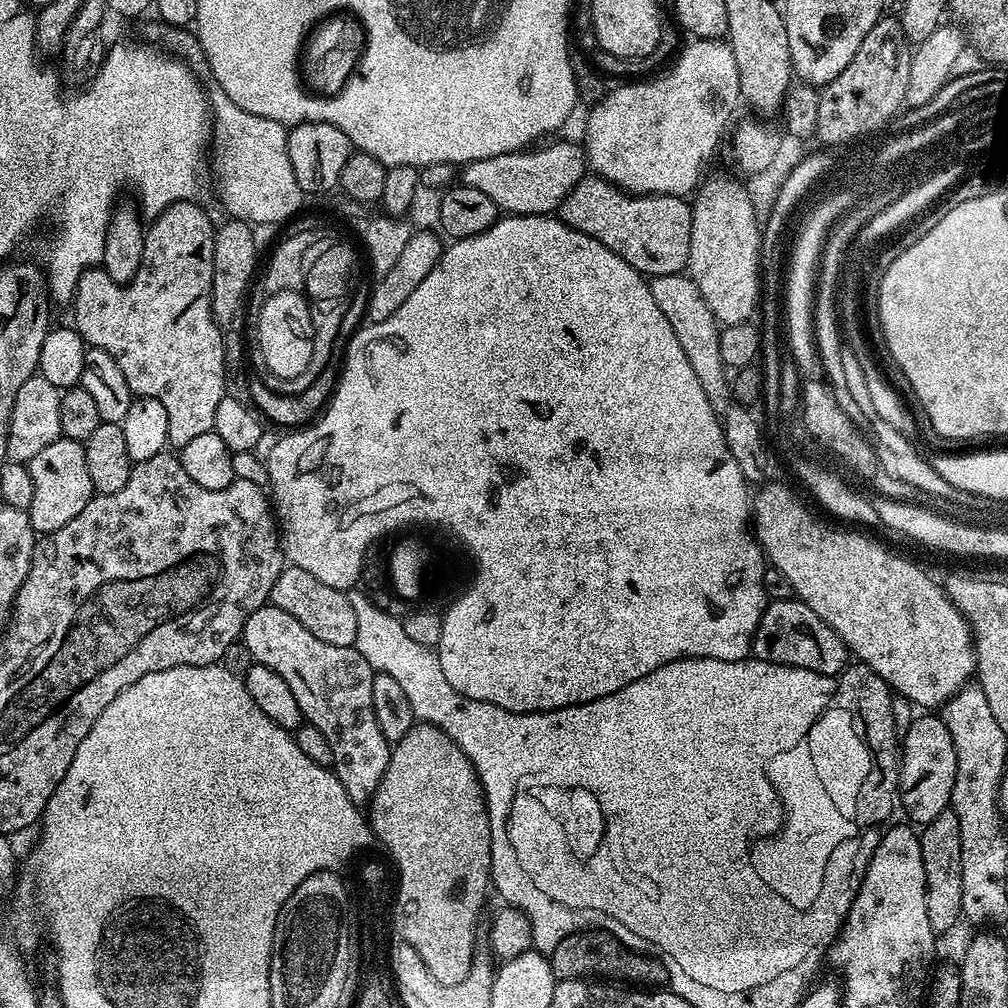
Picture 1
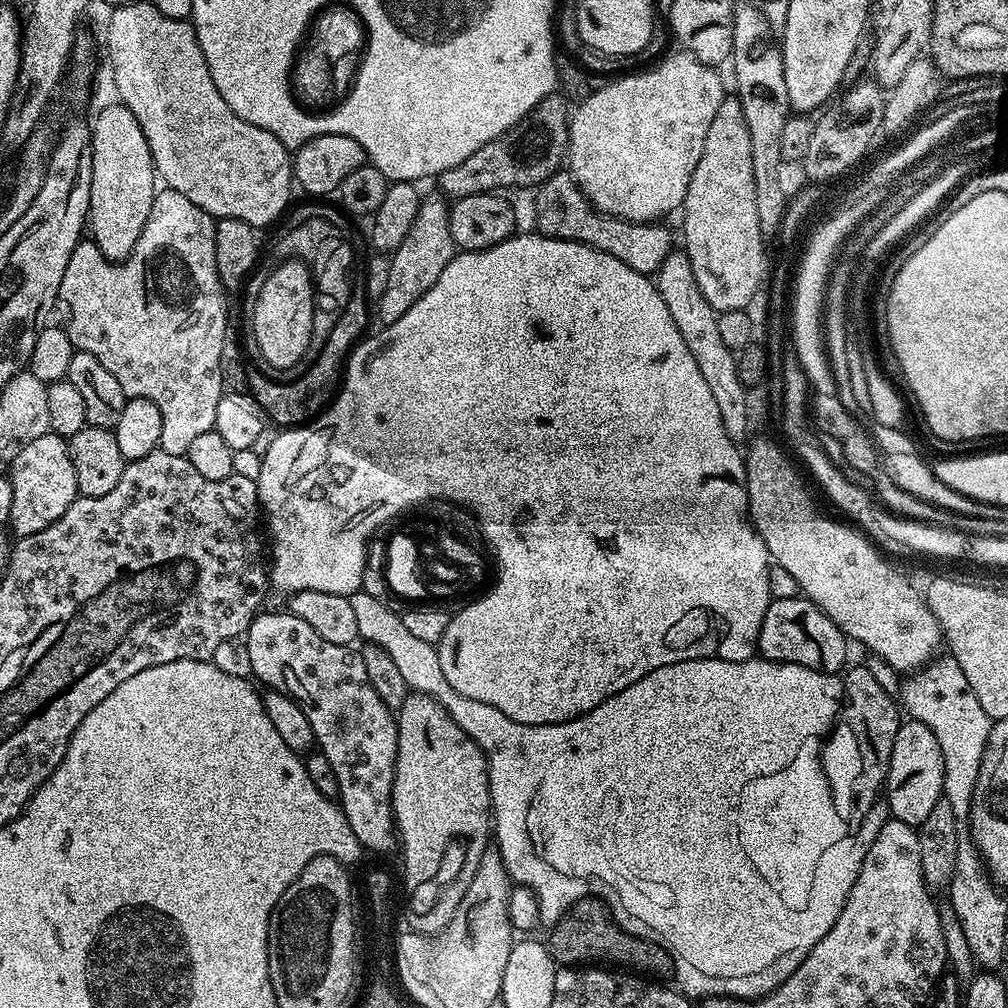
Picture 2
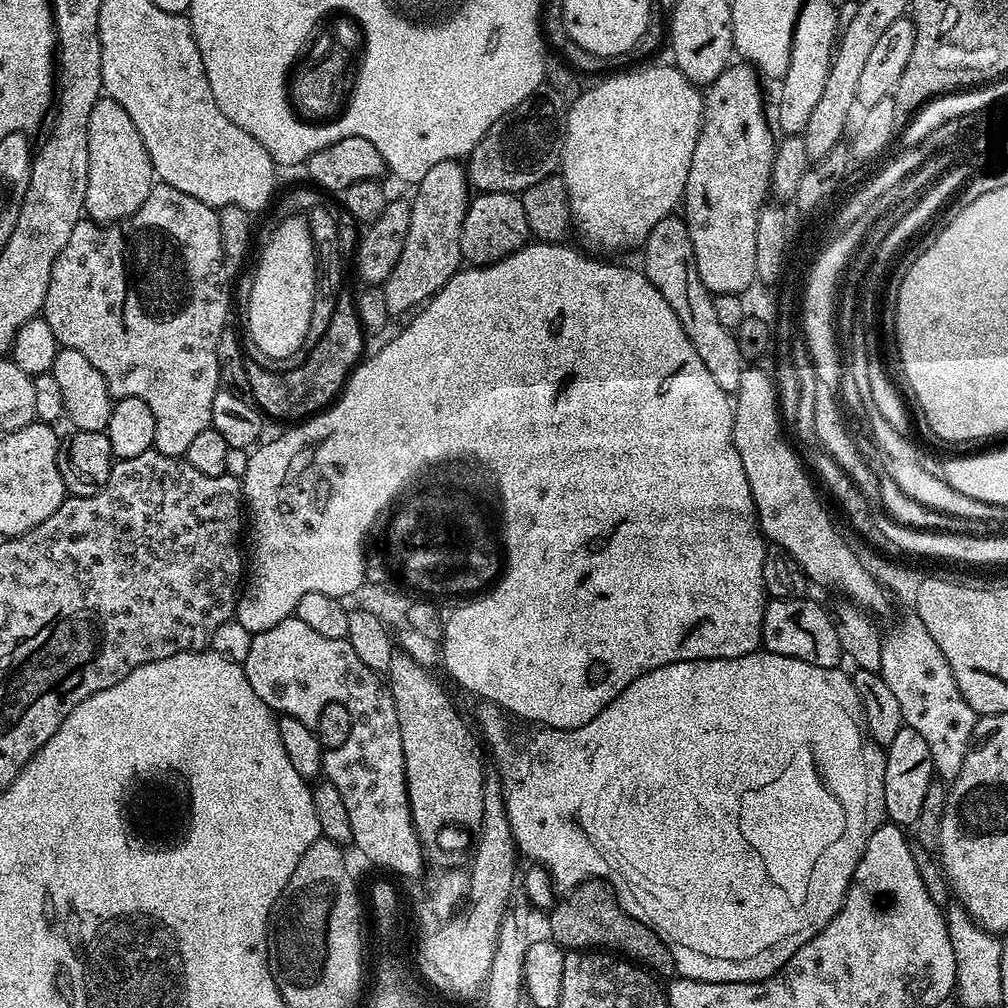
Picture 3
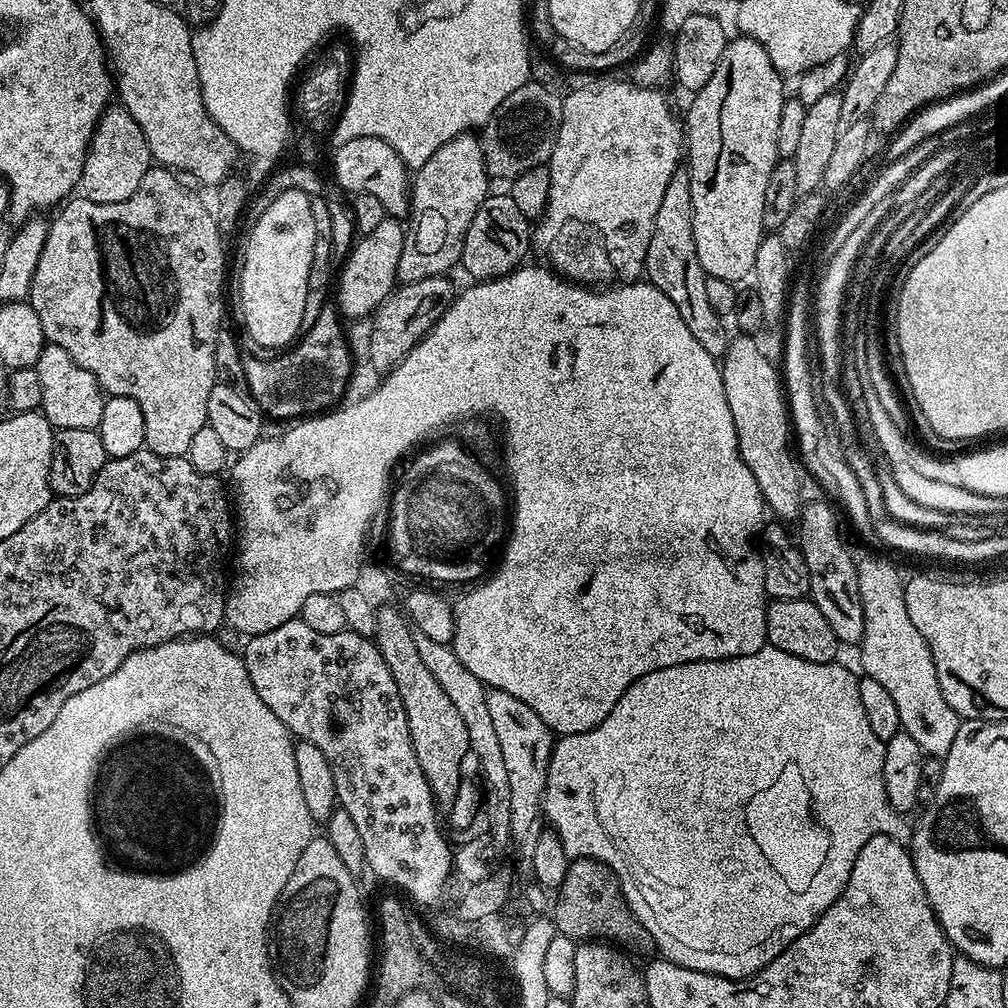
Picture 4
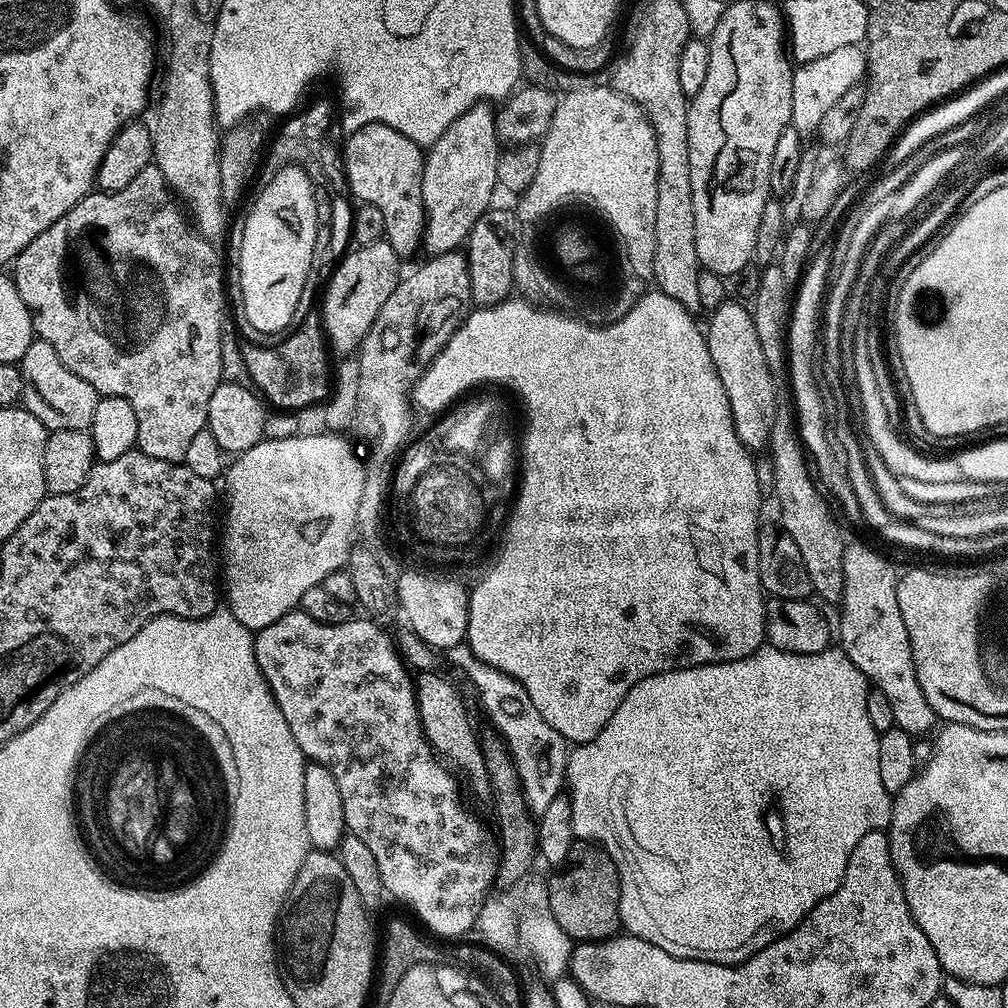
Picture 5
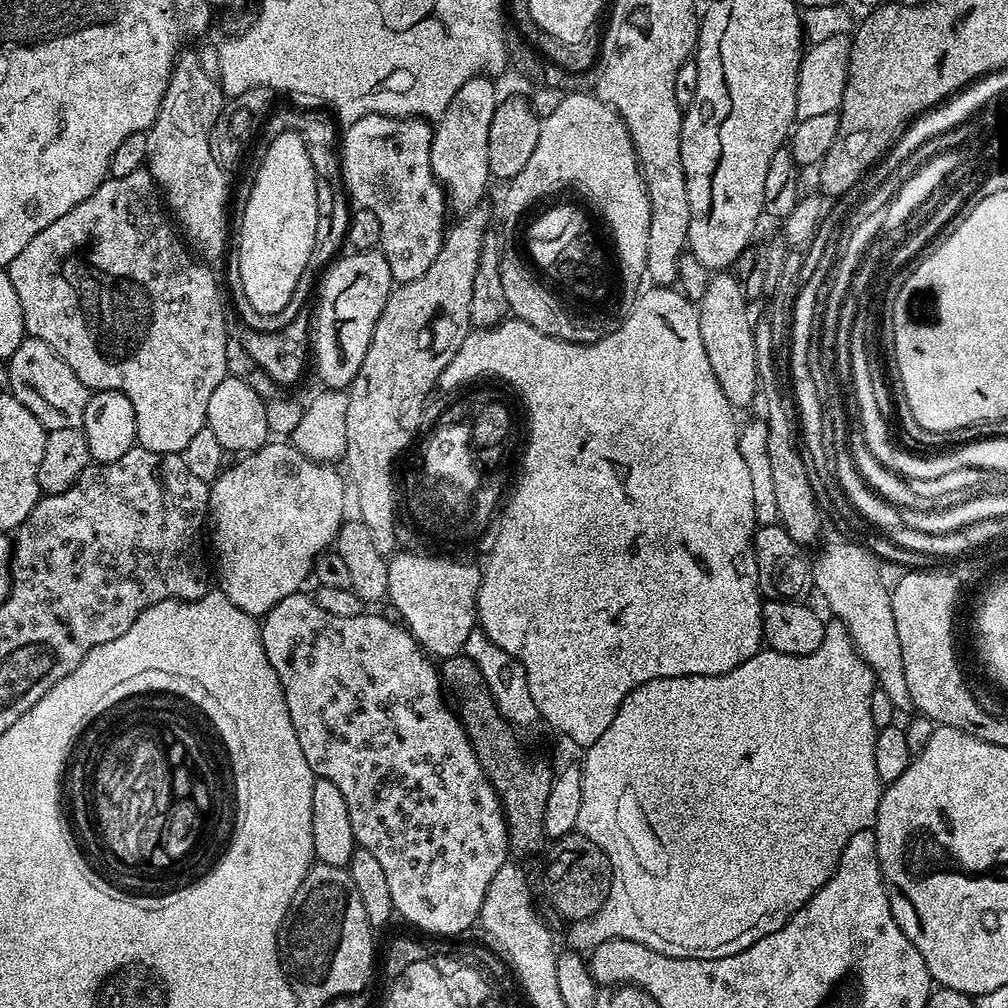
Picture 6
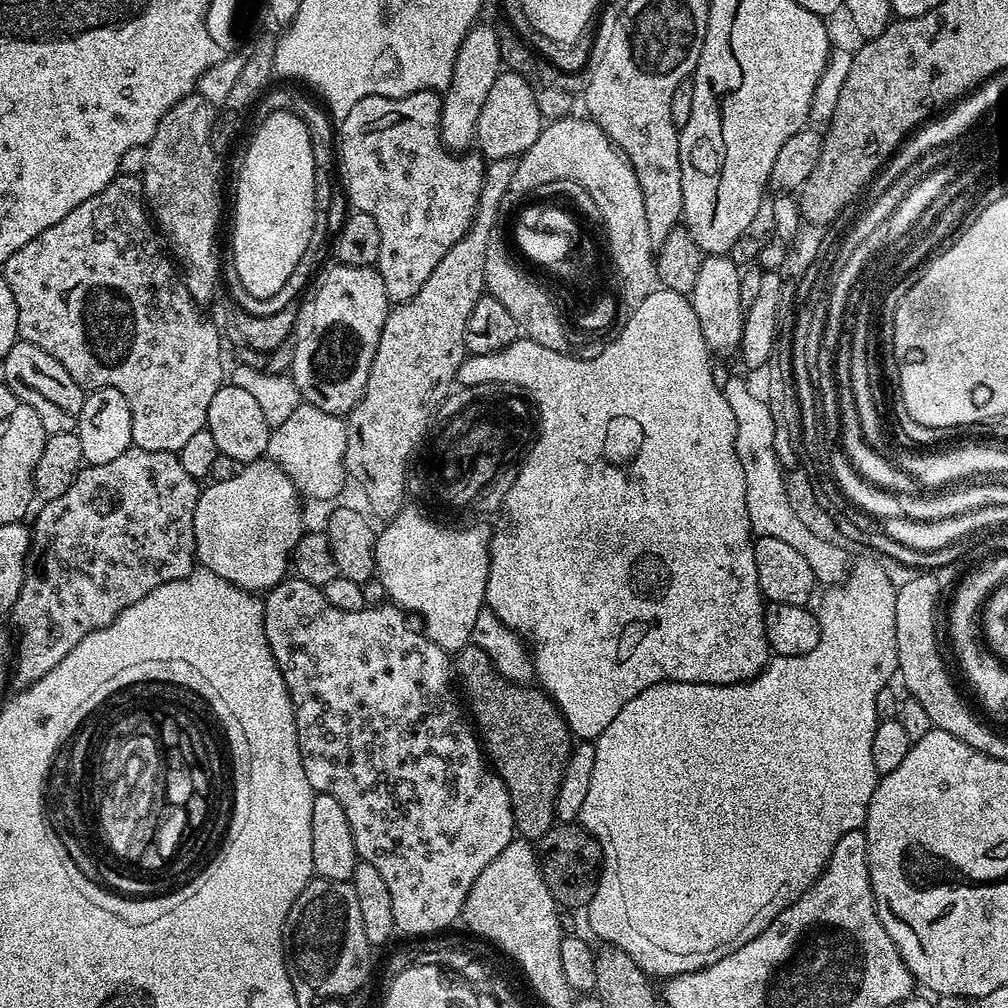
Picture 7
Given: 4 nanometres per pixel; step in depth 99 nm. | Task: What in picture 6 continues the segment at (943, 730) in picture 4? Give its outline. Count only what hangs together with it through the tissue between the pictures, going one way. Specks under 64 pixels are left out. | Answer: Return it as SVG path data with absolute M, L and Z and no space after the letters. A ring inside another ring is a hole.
M860 542L832 544L812 565L815 591L828 603L833 617L843 620L858 654L876 675L879 691L887 694L897 710L912 708L910 690L906 690L906 674L902 670L902 646L898 642L898 626L894 626L892 593L884 585L877 557Z

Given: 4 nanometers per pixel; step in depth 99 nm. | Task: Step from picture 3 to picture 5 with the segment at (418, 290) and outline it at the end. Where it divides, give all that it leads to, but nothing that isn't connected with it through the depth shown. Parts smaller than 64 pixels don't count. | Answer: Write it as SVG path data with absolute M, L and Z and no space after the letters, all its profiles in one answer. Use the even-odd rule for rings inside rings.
M488 102L470 106L470 110L458 114L458 118L454 118L454 122L450 122L450 126L442 130L442 138L438 138L427 149L422 174L422 202L425 214L422 248L423 251L428 251L429 257L457 251L467 241L474 222L478 222L478 218L482 218L482 214L493 207L492 195L498 192L496 175L501 151L501 141L496 138L496 112Z

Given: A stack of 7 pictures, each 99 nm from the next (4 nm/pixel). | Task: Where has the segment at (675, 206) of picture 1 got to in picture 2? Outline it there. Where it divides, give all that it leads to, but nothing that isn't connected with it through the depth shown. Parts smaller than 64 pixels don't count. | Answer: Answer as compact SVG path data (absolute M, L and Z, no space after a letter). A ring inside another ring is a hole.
M561 170L554 173L550 178L546 178L535 192L534 228L542 236L553 236L559 240L573 240L586 246L594 246L594 250L614 254L614 258L618 258L618 262L626 262L630 270L638 270L645 274L656 273L674 250L672 232L664 222L623 220L598 211L588 199L588 195L580 189L571 171Z

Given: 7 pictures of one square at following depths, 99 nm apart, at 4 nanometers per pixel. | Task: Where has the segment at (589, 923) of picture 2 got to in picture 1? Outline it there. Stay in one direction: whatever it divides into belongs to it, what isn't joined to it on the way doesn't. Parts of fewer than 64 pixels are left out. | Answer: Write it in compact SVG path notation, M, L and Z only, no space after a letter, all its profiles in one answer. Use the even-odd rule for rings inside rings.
M600 930L567 936L558 942L556 949L550 953L550 959L557 981L603 978L608 982L623 982L628 986L643 986L648 990L660 990L668 984L668 971L662 961L654 956L645 956L643 952L635 952Z

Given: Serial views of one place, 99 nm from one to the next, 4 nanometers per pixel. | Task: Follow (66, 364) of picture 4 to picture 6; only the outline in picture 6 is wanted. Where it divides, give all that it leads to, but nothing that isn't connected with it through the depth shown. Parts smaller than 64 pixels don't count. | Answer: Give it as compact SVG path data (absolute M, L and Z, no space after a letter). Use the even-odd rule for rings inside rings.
M28 336L6 363L7 391L15 400L22 402L22 406L26 406L26 410L30 410L34 418L38 418L45 430L53 432L71 428L83 429L90 390L80 381L78 374L74 374L74 370L70 370L66 362L62 362L62 358L58 358L58 354L50 350L50 346L46 346L46 342Z

